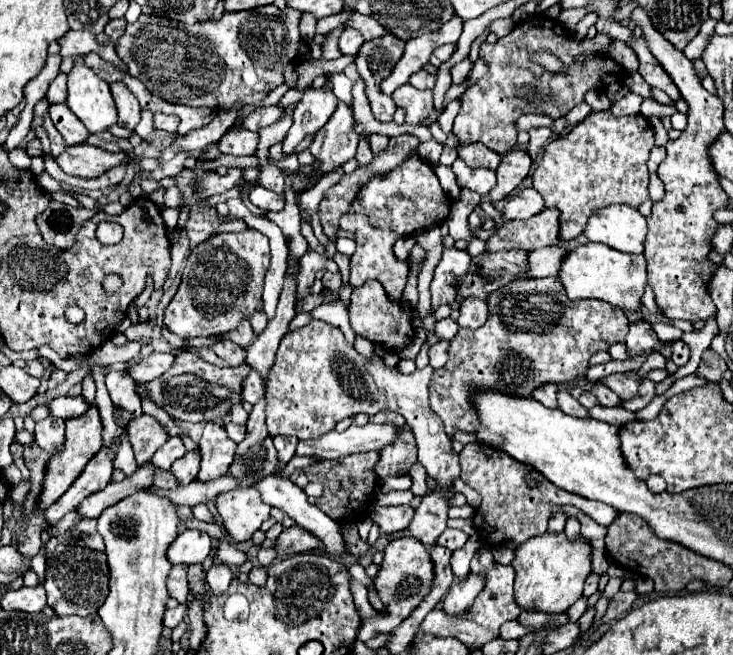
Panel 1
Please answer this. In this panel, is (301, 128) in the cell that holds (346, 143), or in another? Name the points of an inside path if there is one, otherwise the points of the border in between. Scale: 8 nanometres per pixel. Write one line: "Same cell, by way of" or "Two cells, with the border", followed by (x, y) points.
Two cells, with the border (315, 135), (318, 133), (318, 130), (321, 130), (330, 121), (330, 118), (332, 117), (332, 114), (334, 114), (334, 112), (336, 111), (339, 102)

